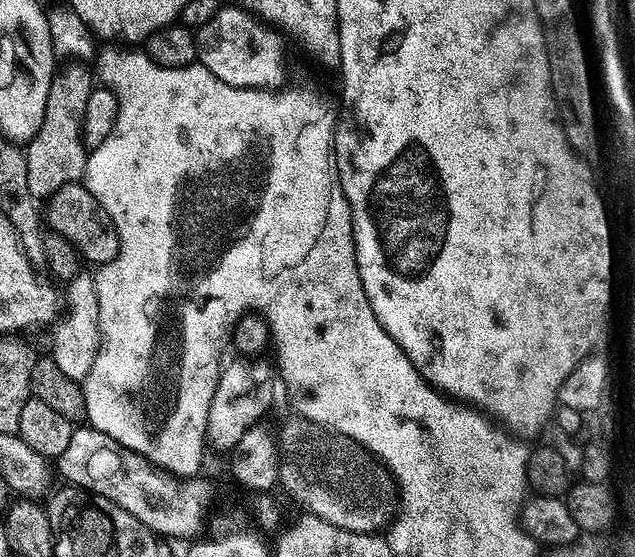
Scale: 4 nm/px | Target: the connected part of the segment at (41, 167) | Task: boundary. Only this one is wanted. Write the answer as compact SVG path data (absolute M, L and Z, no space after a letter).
M65 61L65 63L56 68L53 72L51 87L47 89L47 109L43 113L43 125L39 125L39 133L29 140L24 148L25 160L27 161L27 182L28 188L37 201L48 200L49 196L67 185L76 183L84 176L85 161L87 158L87 148L81 142L81 121L83 113L87 107L87 97L91 97L95 86L95 75L92 70L89 71L84 62Z

